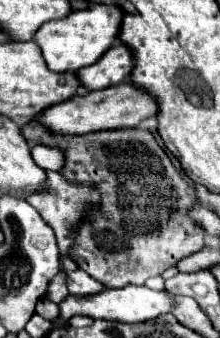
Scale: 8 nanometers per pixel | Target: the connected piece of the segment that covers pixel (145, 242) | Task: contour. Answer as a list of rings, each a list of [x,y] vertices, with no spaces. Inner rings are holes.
[[[28,123],[22,127],[26,139],[40,139],[44,145],[60,147],[66,155],[66,165],[62,175],[76,183],[94,183],[102,195],[102,205],[90,211],[86,223],[78,225],[78,235],[74,249],[70,249],[72,259],[82,271],[106,285],[108,289],[120,289],[126,285],[144,285],[148,277],[162,275],[168,267],[174,267],[180,259],[200,251],[204,247],[204,229],[188,217],[188,209],[194,207],[196,199],[190,193],[190,183],[174,169],[164,147],[150,131],[138,129],[116,129],[98,131],[80,137],[52,135],[38,123]]]

